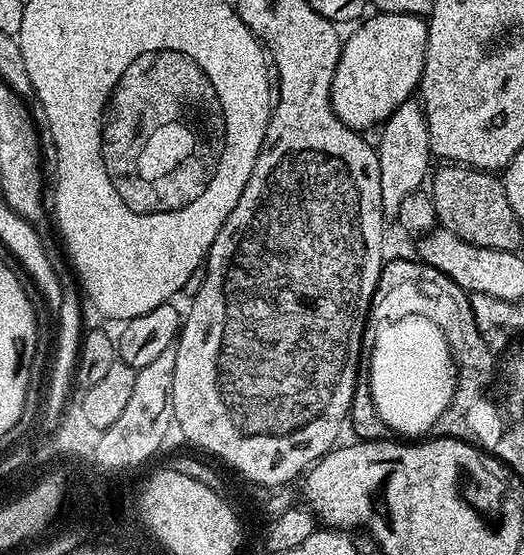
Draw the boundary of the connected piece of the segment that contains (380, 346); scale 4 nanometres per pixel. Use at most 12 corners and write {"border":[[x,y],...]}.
{"border":[[388,321],[371,349],[372,401],[407,439],[453,399],[441,327]]}

